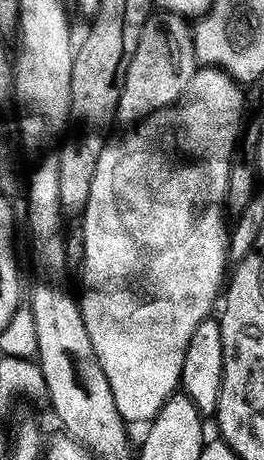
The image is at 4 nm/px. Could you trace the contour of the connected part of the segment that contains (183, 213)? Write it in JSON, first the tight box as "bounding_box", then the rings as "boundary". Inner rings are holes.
{"bounding_box":[80,66,243,423],"boundary":[[[202,66],[195,70],[188,88],[178,97],[177,102],[143,118],[131,129],[134,130],[131,134],[107,141],[106,147],[100,152],[100,164],[96,168],[96,176],[92,176],[92,188],[88,192],[86,209],[80,214],[84,226],[84,252],[80,277],[83,284],[87,286],[87,290],[80,294],[80,305],[84,324],[88,328],[88,336],[92,340],[92,348],[100,360],[100,368],[104,368],[104,376],[108,376],[108,384],[112,388],[116,408],[127,423],[149,423],[158,415],[160,408],[170,399],[171,394],[179,389],[188,340],[192,340],[192,332],[196,332],[199,324],[205,318],[211,317],[213,310],[210,309],[213,308],[214,301],[216,306],[223,293],[224,279],[228,274],[228,222],[226,226],[228,184],[226,181],[230,175],[232,155],[239,141],[238,129],[242,126],[242,90],[243,87],[239,83],[217,66]]]}

